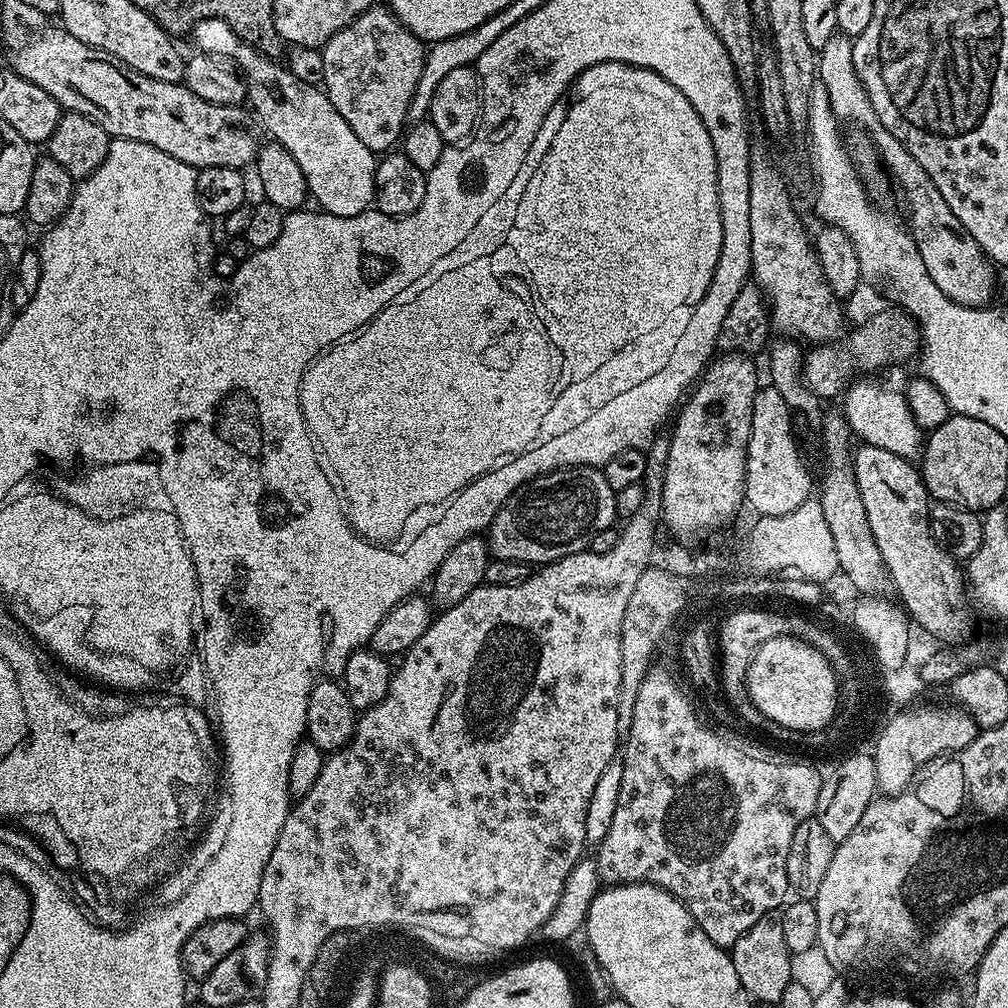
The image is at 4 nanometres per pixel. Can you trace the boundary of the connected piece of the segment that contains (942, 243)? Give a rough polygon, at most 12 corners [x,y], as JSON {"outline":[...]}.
{"outline":[[852,40],[818,50],[841,125],[861,124],[892,171],[934,286],[971,308],[996,272],[930,174],[882,126]]}

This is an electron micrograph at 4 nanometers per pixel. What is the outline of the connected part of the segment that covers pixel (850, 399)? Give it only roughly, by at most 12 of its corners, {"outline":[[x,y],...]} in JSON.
{"outline":[[849,383],[853,437],[915,461],[926,432],[903,391]]}

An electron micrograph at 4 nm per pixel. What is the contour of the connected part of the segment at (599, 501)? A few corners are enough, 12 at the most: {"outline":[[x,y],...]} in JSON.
{"outline":[[600,468],[535,476],[487,529],[495,559],[543,566],[617,523]]}

